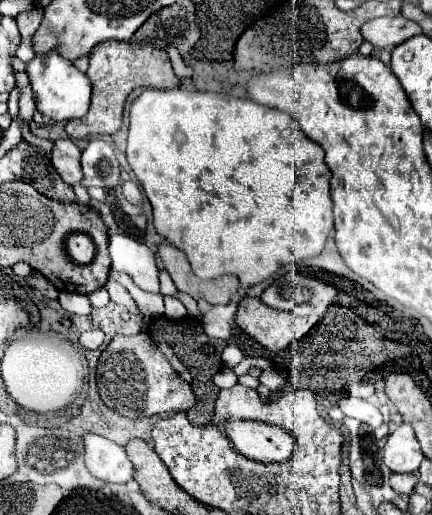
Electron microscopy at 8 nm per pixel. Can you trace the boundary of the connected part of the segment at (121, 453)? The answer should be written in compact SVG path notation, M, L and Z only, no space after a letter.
M85 434L83 442L85 442L85 466L95 478L115 484L123 484L133 478L133 466L123 446L99 434Z

